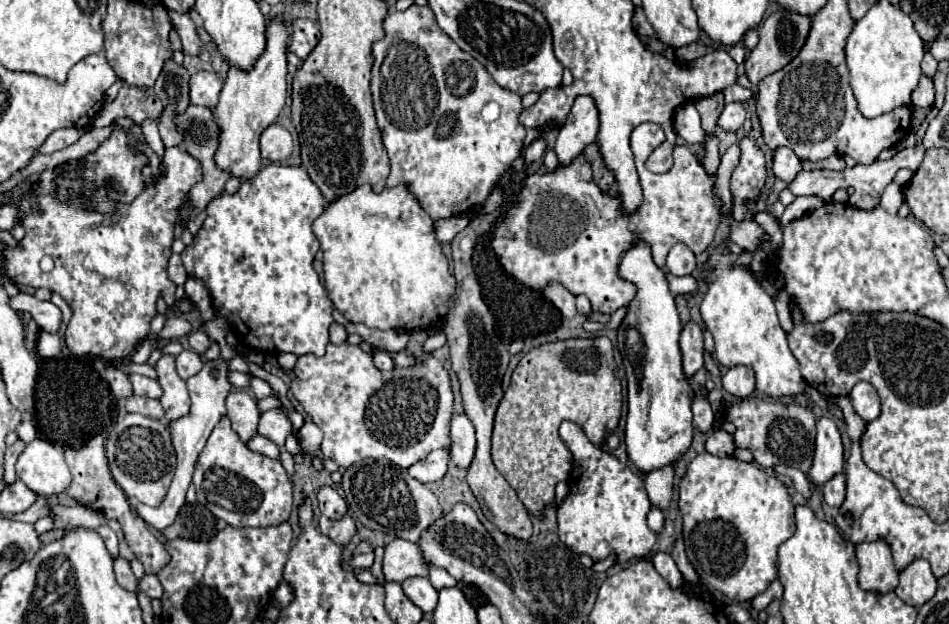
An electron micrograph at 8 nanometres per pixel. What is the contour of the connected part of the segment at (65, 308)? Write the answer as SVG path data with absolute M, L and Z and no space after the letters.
M52 293L52 301L62 309L62 313L64 313L64 325L60 327L60 337L62 337L62 333L64 333L64 327L66 327L66 323L68 323L68 319L70 319L70 315L72 315L72 309L70 309L70 305L58 295L58 293Z

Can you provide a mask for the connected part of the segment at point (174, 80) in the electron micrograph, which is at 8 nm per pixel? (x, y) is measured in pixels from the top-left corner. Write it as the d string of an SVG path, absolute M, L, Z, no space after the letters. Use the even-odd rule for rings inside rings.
M166 59L162 73L156 79L154 93L162 101L164 109L158 117L158 130L166 147L182 143L182 133L176 131L176 117L186 111L190 105L190 75L184 65L178 65L174 59Z

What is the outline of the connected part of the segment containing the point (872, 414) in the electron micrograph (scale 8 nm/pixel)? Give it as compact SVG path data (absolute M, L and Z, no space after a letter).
M858 381L854 385L854 389L850 391L850 401L854 411L866 421L874 421L880 415L880 397L876 393L876 389L866 383L866 381Z

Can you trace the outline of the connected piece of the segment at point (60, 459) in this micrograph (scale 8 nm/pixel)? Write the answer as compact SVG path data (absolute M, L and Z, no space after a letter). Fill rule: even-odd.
M44 439L26 445L16 461L16 473L40 497L60 495L72 481L62 447Z

